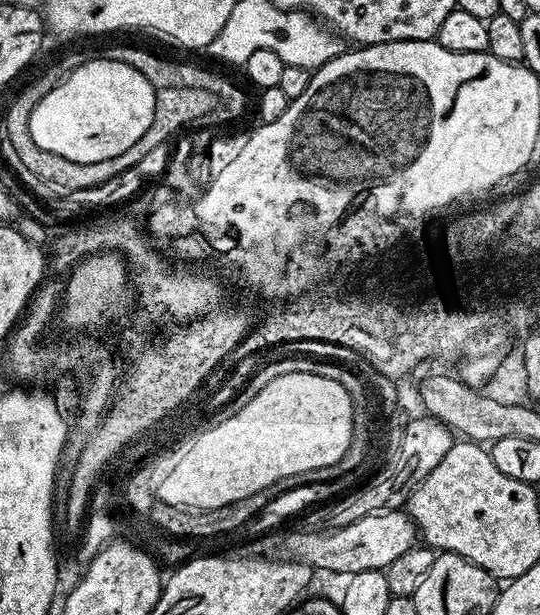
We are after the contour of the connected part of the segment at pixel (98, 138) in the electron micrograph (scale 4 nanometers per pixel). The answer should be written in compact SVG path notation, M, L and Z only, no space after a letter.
M97 56L89 62L81 61L76 69L64 81L51 90L34 112L28 114L30 136L34 136L34 144L38 148L46 148L46 152L58 152L58 156L66 156L66 160L74 160L82 164L108 164L111 158L124 158L126 148L138 144L142 132L150 128L150 120L154 120L154 104L157 87L142 76L130 64L116 62L113 58Z

